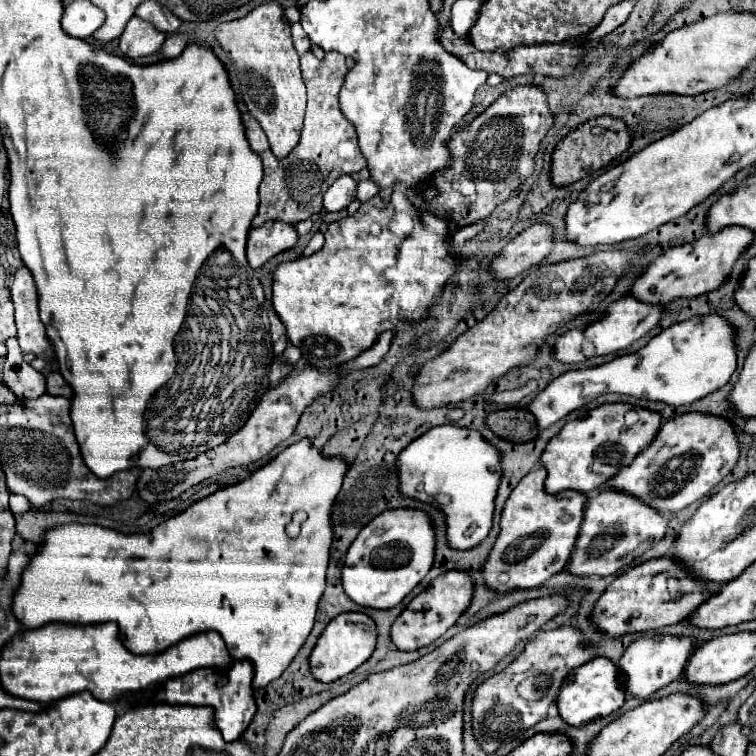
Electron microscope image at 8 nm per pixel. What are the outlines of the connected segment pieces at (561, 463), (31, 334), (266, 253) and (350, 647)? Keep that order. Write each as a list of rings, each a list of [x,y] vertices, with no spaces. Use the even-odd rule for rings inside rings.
[[[605,403],[591,409],[587,415],[569,421],[551,439],[541,457],[541,463],[547,469],[545,489],[551,493],[559,493],[565,489],[589,493],[601,489],[623,467],[627,467],[635,459],[635,455],[639,455],[653,443],[661,425],[663,417],[659,411],[633,407],[629,403]],[[629,411],[637,413],[635,423],[627,423]]]
[[[21,267],[13,275],[11,297],[15,305],[17,339],[21,353],[41,355],[51,349],[51,339],[45,333],[45,325],[39,319],[39,295],[35,279],[27,267]]]
[[[265,223],[259,229],[251,229],[247,241],[247,261],[253,269],[263,267],[271,257],[293,249],[297,243],[297,231],[289,223]]]
[[[341,613],[325,627],[321,637],[317,639],[317,645],[309,657],[311,673],[315,675],[315,679],[319,679],[323,683],[331,683],[331,681],[351,673],[359,665],[363,665],[375,651],[375,645],[377,645],[377,625],[369,615]]]

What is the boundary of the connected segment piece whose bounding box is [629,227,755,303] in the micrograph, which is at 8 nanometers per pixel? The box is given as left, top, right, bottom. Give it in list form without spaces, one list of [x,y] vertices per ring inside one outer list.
[[[725,227],[723,231],[707,233],[693,243],[669,249],[647,267],[629,293],[647,303],[669,303],[677,297],[697,297],[715,291],[725,283],[735,261],[751,247],[753,239],[755,233],[747,227]]]

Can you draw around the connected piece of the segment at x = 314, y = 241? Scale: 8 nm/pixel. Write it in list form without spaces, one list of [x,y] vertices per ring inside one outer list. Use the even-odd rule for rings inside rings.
[[[317,231],[317,233],[311,237],[309,245],[303,249],[303,255],[305,255],[305,257],[309,257],[309,255],[313,255],[315,251],[319,251],[319,249],[323,247],[323,241],[325,241],[325,239],[323,239],[323,233],[321,233],[321,231]]]

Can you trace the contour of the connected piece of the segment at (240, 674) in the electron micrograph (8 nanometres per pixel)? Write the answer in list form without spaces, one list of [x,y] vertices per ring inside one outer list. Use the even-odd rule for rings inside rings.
[[[233,661],[231,667],[223,667],[223,671],[213,671],[213,667],[203,671],[191,671],[187,675],[167,679],[159,689],[155,701],[177,703],[177,705],[209,705],[215,709],[215,725],[219,727],[225,741],[235,741],[243,735],[249,723],[255,717],[257,705],[253,697],[253,667],[247,661]]]

